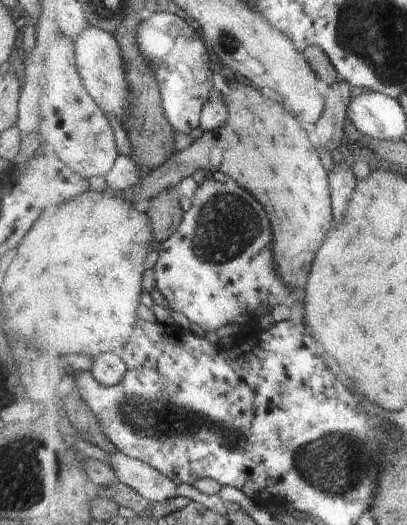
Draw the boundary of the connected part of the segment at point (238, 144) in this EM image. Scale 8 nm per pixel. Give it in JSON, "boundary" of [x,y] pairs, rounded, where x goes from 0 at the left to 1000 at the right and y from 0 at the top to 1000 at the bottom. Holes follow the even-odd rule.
{"boundary":[[[582,160],[572,194],[558,196],[568,208],[568,221],[553,244],[523,251],[504,250],[494,263],[482,265],[457,284],[435,288],[430,305],[420,301],[400,320],[391,320],[376,335],[366,335],[366,358],[376,373],[425,358],[425,350],[445,350],[459,335],[472,335],[482,326],[553,328],[587,343],[597,358],[627,366],[646,389],[656,389],[656,404],[666,404],[666,419],[676,427],[676,480],[683,510],[705,537],[720,547],[754,545],[754,530],[764,526],[764,507],[789,476],[808,438],[818,434],[818,392],[813,392],[813,354],[808,354],[808,328],[789,309],[779,282],[769,278],[754,248],[740,240],[740,229],[710,217],[695,194],[673,189],[668,179],[631,171],[622,164]],[[641,282],[715,282],[715,286],[641,286]]]}

